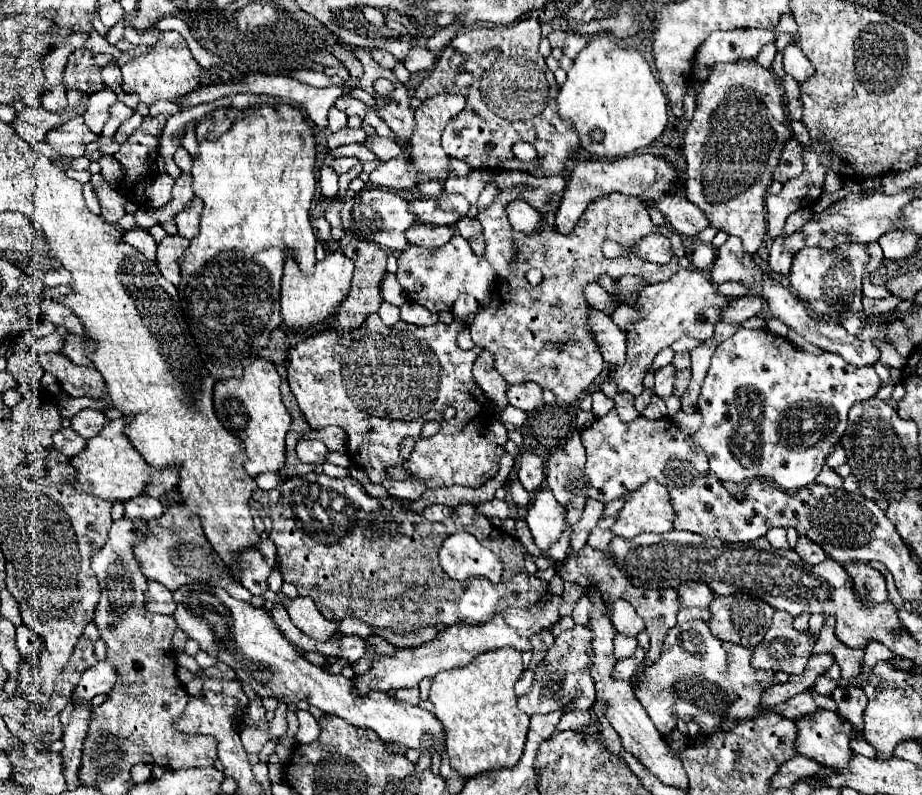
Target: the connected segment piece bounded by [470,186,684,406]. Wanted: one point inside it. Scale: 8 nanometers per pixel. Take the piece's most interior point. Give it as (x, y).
(540, 334)

